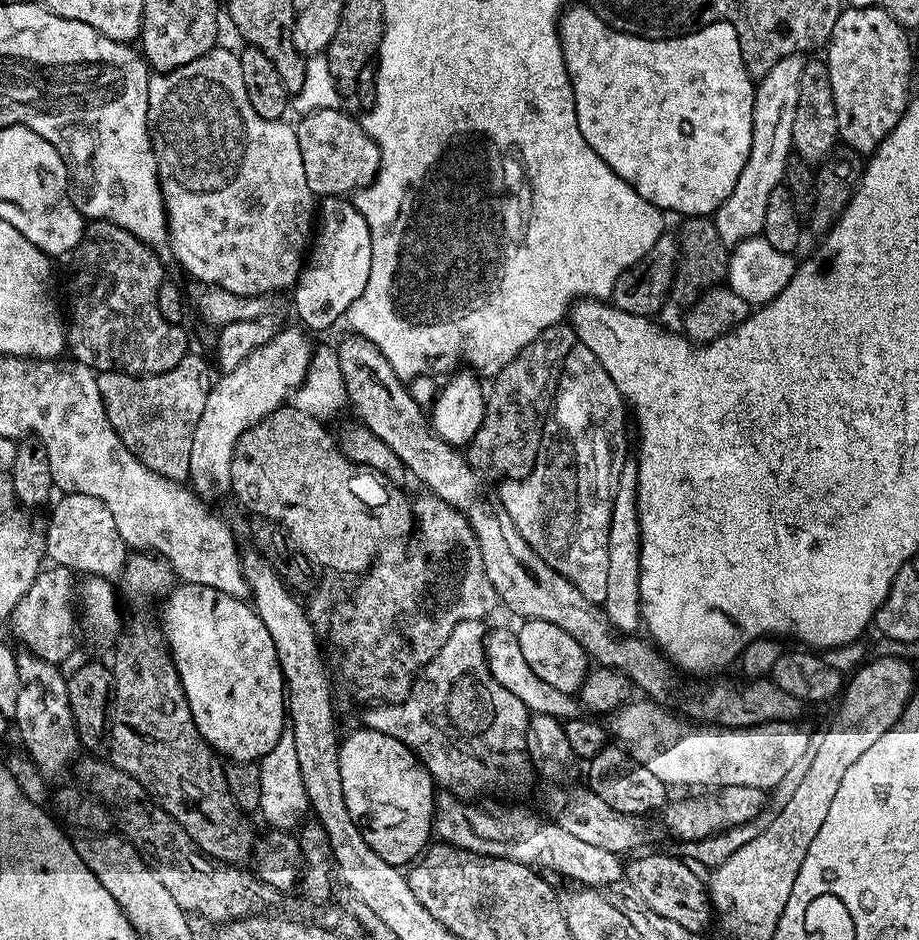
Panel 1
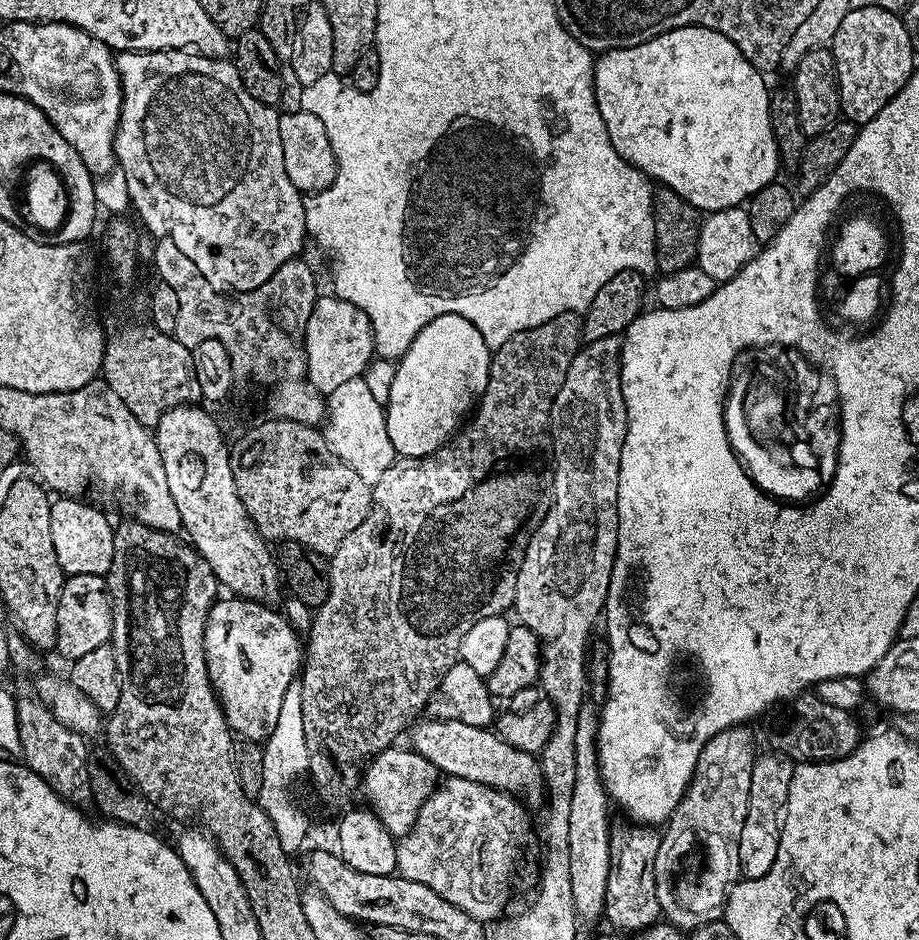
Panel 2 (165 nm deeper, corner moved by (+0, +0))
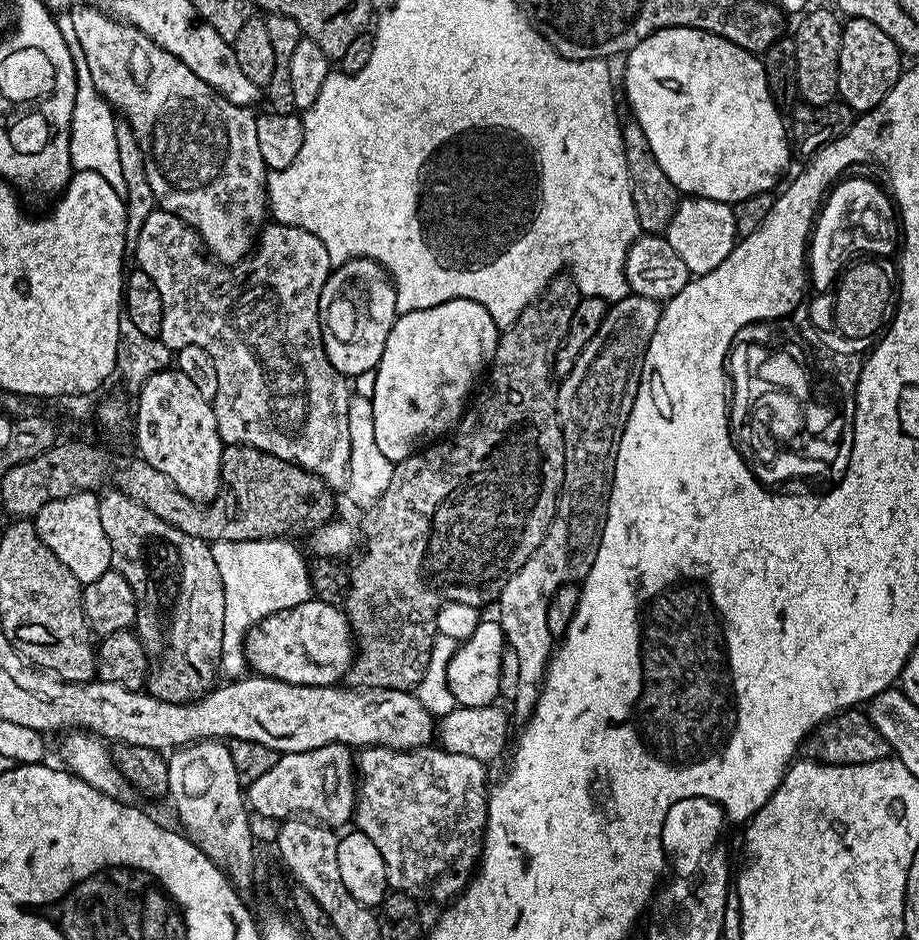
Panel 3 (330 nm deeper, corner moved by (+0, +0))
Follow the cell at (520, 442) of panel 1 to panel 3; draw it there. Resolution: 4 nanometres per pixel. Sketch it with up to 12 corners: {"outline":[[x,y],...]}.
{"outline":[[557,274],[459,430],[393,467],[347,683],[415,689],[443,603],[499,601],[564,487]]}

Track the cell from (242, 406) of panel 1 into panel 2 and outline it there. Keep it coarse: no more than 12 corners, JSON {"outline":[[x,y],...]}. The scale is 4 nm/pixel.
{"outline":[[321,295],[304,334],[307,383],[321,394],[363,377],[372,323]]}

